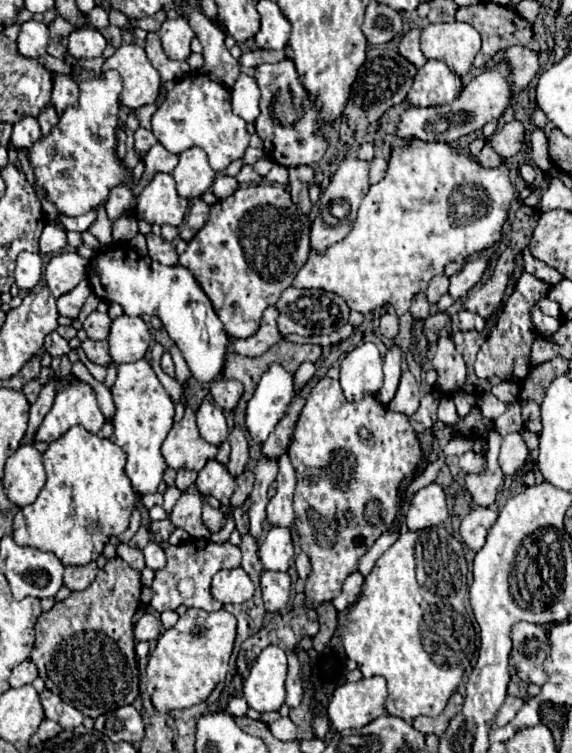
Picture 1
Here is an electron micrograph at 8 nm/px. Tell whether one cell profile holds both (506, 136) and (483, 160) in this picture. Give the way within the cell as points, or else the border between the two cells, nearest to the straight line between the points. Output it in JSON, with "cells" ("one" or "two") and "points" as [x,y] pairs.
{"cells":"two","points":[[488,140],[490,146],[504,160]]}

